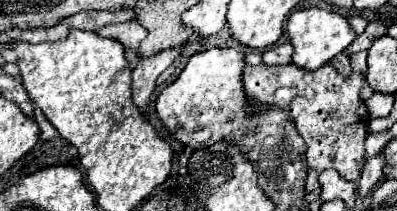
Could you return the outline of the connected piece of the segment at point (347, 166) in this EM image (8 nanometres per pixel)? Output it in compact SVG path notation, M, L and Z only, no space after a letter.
M329 63L317 71L305 71L293 65L283 65L283 67L271 67L271 65L245 65L243 69L243 89L245 89L245 97L247 103L261 103L261 105L269 105L269 107L279 107L285 115L291 117L291 121L295 123L299 135L303 137L305 145L307 145L307 183L305 183L305 191L307 193L321 193L321 185L319 185L319 175L325 169L335 169L339 171L339 175L351 183L357 183L359 175L361 175L361 167L365 163L365 147L363 141L367 137L367 129L369 129L369 111L365 107L365 103L359 97L359 89L363 85L363 75L361 73L351 73L349 77L341 77Z

